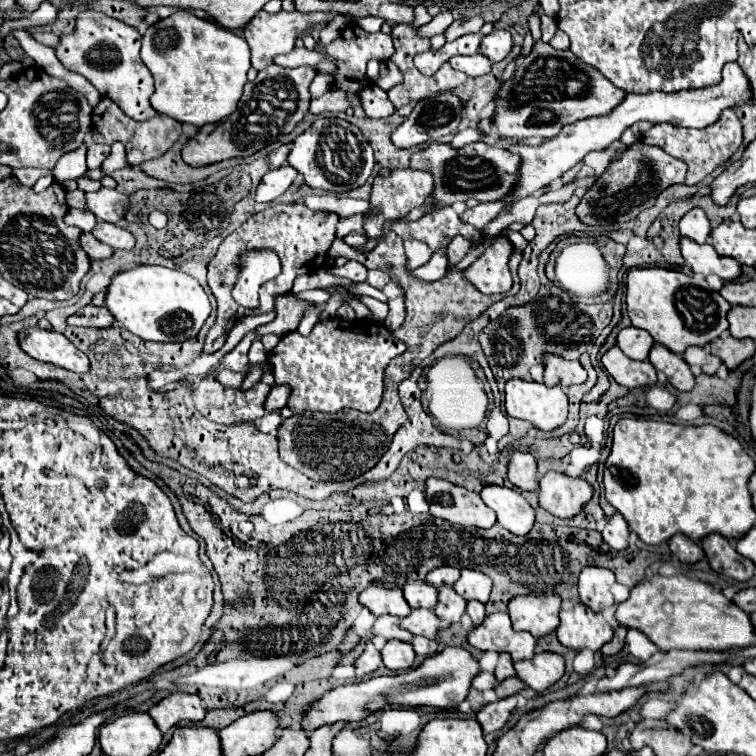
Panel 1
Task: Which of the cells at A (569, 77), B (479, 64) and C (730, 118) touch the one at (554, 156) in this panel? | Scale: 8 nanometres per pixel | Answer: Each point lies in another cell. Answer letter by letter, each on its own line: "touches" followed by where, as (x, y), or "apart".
A: touches (586, 117)
B: apart
C: touches (694, 127)

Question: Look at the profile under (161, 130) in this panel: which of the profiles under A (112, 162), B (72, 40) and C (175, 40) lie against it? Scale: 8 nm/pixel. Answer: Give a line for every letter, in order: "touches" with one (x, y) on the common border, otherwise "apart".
A: touches (124, 149)
B: touches (125, 113)
C: touches (169, 117)

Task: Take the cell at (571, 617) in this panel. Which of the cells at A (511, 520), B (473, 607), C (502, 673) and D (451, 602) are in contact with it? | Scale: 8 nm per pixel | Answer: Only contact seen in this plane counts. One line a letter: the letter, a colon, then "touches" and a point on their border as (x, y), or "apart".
A: apart
B: apart
C: apart
D: apart

